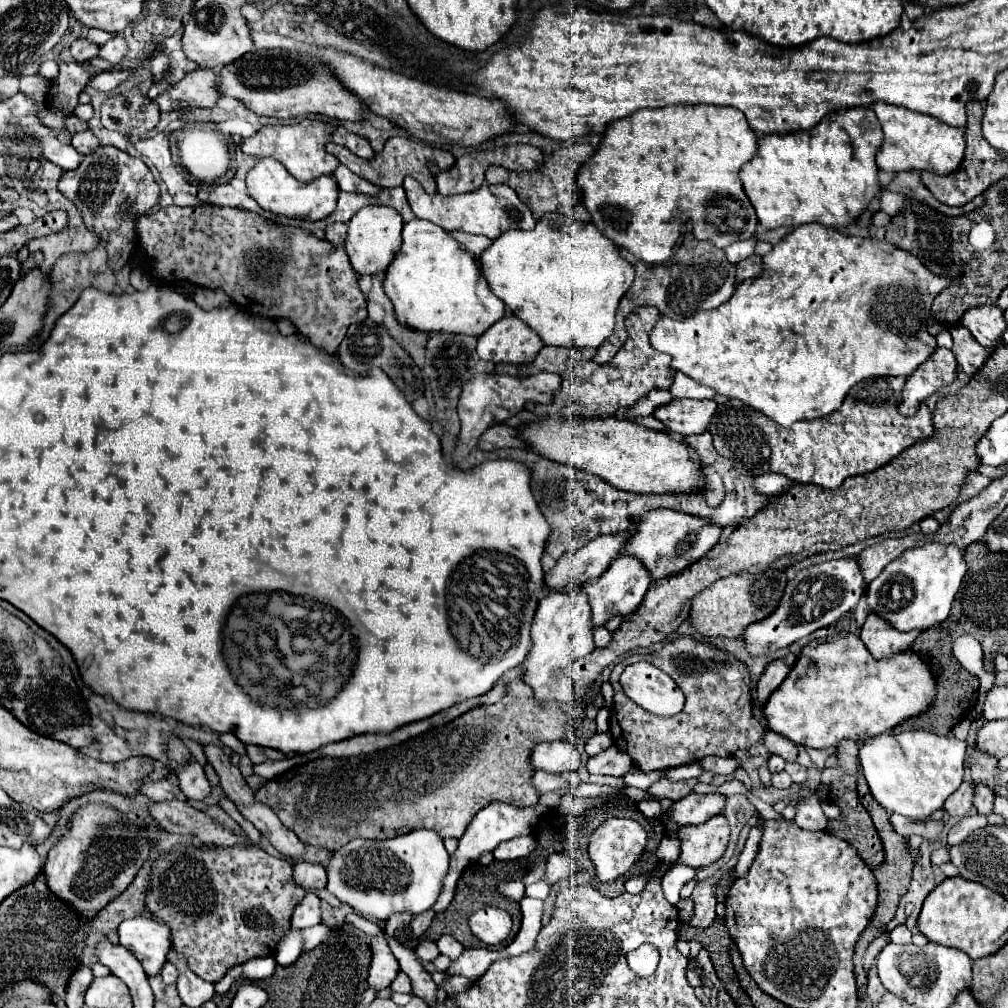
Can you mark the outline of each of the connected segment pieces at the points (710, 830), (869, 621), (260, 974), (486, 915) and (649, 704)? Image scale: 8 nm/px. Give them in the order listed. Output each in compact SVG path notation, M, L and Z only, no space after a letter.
M714 816L704 824L682 826L678 830L678 838L682 844L680 858L672 864L686 864L694 870L700 870L718 862L726 852L728 836L730 826L726 824L724 816Z
M868 614L860 638L864 642L864 646L868 648L868 652L876 658L888 658L900 652L910 650L912 642L916 640L920 632L912 632L912 634L896 634L896 630L888 630L888 626L884 626L884 622L880 622L880 618L872 618L872 614Z
M266 956L266 958L252 958L248 962L244 962L244 970L240 974L238 980L264 980L268 976L272 976L276 970L276 964L274 964L274 958L272 956Z
M484 906L476 910L468 920L470 932L488 946L504 942L512 928L512 918L506 910L496 906Z
M650 662L630 664L620 676L622 690L638 706L656 716L676 716L684 708L682 690Z

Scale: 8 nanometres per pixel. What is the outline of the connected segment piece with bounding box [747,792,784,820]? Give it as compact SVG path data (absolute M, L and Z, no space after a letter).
M749 792L747 795L750 802L752 802L756 808L756 810L761 814L764 820L784 820L784 816L782 814L777 813L773 806L765 803L760 798L756 797L752 793Z

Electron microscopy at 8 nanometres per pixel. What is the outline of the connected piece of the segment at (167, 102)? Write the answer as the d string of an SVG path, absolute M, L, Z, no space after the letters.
M198 68L186 74L168 92L156 98L162 112L174 112L184 108L212 108L220 98L216 90L218 76L208 68Z

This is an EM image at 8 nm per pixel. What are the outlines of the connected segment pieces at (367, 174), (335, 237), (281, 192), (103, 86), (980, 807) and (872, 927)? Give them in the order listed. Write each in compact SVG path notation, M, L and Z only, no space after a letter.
M400 136L386 140L384 150L382 150L374 160L362 160L362 158L358 158L356 154L352 154L348 148L344 148L344 146L340 146L340 144L334 144L334 142L328 142L328 144L326 144L326 150L328 150L330 154L334 154L334 156L336 156L344 166L348 166L354 174L366 178L368 182L372 182L372 184L376 184L376 186L380 186L380 188L402 186L404 176L412 176L412 178L416 178L430 194L436 192L436 188L434 188L434 178L432 178L432 174L430 174L430 170L428 170L428 166L426 166L428 160L434 162L434 164L438 164L440 170L448 170L448 168L454 164L454 160L456 160L448 150L432 148L432 146L426 146L426 144L422 144L422 142L416 142L416 140L410 140L410 138L400 138Z
M330 224L330 226L326 226L326 240L330 242L330 244L342 244L344 242L344 238L346 238L346 224Z
M264 158L260 160L246 176L248 194L264 208L274 214L282 214L288 218L310 218L310 220L324 220L336 210L338 200L338 184L332 176L320 176L312 182L298 182L278 160Z
M100 72L96 78L92 78L92 86L104 92L112 92L116 90L124 80L128 80L132 76L132 72Z
M976 784L976 798L974 798L974 806L976 806L978 814L982 814L982 816L992 814L994 798L995 795L989 788L984 788L982 784Z
M858 770L858 796L860 796L862 806L870 812L870 816L872 816L872 820L874 820L874 826L876 826L876 830L878 830L882 842L884 842L884 850L886 850L886 860L884 860L884 864L874 872L876 882L878 882L878 908L876 908L874 918L872 918L870 924L866 926L864 934L858 938L858 942L856 942L856 952L854 952L854 972L856 972L858 992L864 994L864 990L866 990L866 974L864 974L864 970L862 970L862 956L864 956L866 948L868 948L868 944L870 944L870 942L878 936L878 932L892 920L892 916L894 916L894 912L896 912L896 908L898 908L900 898L906 894L906 890L908 890L908 886L910 886L910 876L912 876L914 862L912 862L912 856L910 856L908 840L906 840L904 836L900 836L900 834L892 828L888 812L886 812L882 806L876 806L876 800L872 798L872 794L868 794L868 784L864 782L864 776L860 774L860 770Z

